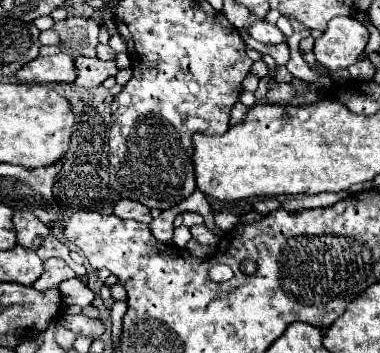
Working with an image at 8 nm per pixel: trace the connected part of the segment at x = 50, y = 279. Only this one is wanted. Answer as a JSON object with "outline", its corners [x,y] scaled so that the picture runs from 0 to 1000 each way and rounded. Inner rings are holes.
{"outline":[[[132,731],[116,742],[116,771],[111,782],[89,799],[95,822],[126,822],[126,816],[153,816],[158,799],[195,788],[195,765],[158,731]]]}

